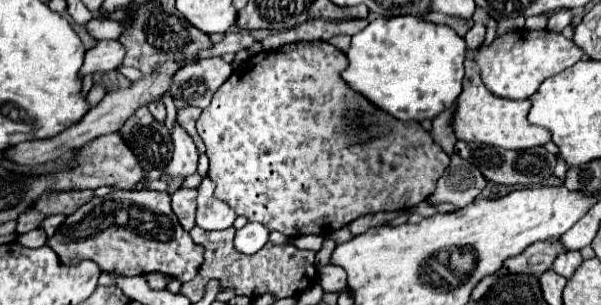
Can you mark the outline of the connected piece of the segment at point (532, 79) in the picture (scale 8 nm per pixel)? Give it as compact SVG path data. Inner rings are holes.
M522 28L510 34L496 36L496 40L490 46L482 44L476 50L474 60L480 68L480 78L484 86L492 94L510 100L524 100L530 98L546 78L574 66L578 60L582 60L582 56L584 50L576 46L572 40L566 40L560 32Z

